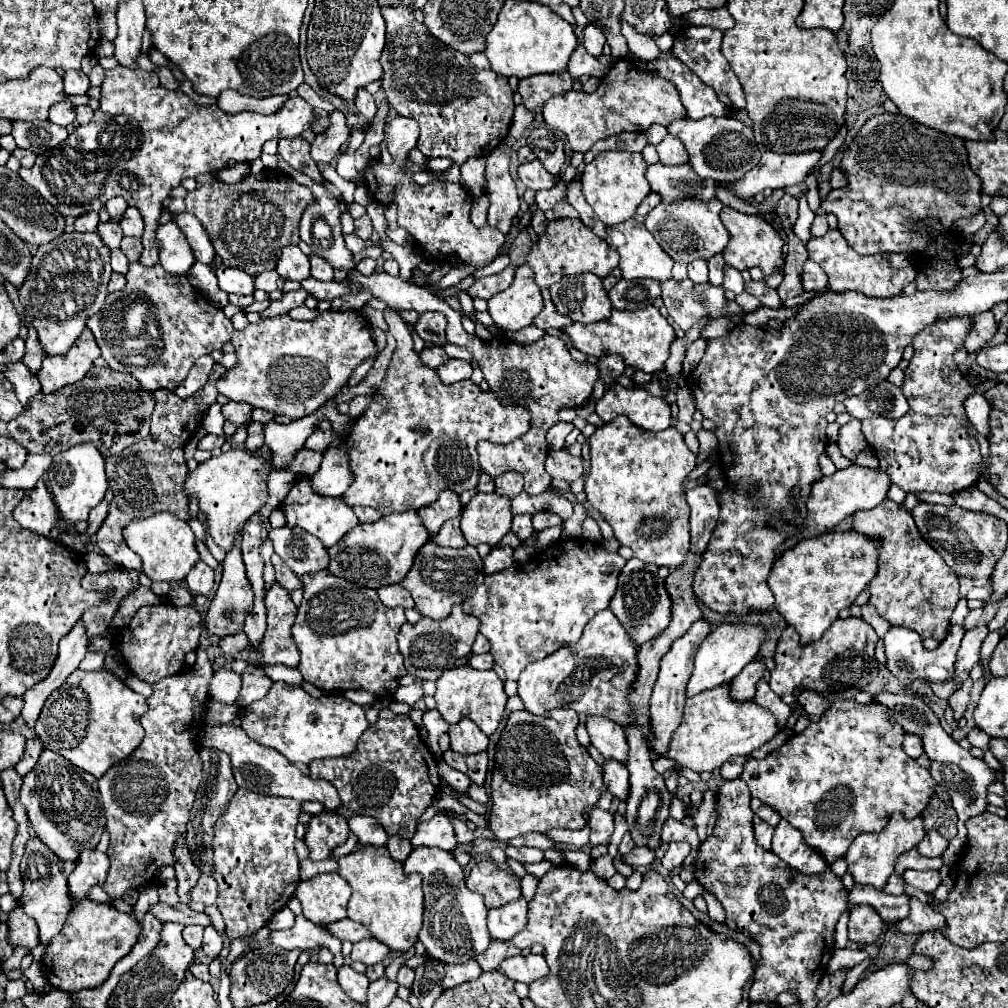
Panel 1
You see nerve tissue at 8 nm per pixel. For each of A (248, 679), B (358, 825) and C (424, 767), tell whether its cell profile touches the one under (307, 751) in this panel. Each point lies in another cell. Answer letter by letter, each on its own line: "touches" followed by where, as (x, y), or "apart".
A: touches (258, 699)
B: apart
C: touches (344, 755)

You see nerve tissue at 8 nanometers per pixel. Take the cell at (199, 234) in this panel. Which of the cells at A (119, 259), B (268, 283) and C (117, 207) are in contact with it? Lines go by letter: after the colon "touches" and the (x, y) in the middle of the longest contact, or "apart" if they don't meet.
A: apart
B: apart
C: apart

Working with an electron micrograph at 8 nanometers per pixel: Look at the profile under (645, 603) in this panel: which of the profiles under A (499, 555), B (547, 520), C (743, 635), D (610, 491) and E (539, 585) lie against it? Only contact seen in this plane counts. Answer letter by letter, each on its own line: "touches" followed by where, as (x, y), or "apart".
A: apart
B: apart
C: apart
D: touches (646, 561)
E: touches (617, 583)

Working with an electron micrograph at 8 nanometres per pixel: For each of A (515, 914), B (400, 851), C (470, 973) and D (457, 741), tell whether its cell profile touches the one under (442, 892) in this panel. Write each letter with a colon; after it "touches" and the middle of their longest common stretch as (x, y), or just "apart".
A: touches (487, 926)
B: touches (408, 855)
C: touches (460, 963)
D: apart

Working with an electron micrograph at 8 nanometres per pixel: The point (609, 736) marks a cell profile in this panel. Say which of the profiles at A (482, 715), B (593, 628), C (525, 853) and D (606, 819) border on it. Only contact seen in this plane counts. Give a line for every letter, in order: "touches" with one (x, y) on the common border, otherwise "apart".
A: apart
B: touches (608, 719)
C: apart
D: apart

